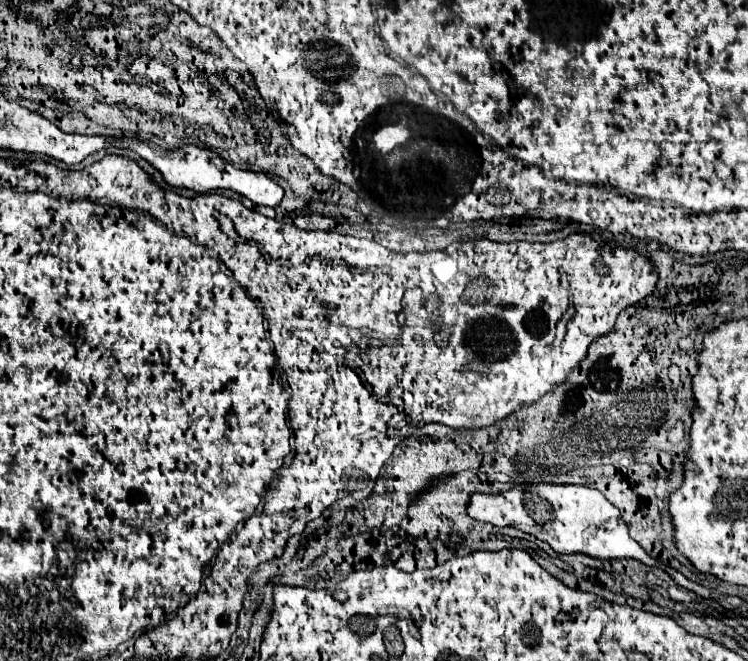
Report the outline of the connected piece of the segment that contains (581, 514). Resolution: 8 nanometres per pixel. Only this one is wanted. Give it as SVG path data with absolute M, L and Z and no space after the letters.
M527 485L509 489L499 495L483 495L475 493L469 503L469 515L483 523L493 523L495 527L515 527L523 533L529 533L551 545L557 553L583 553L601 561L617 561L617 559L635 559L647 567L661 567L678 585L695 592L699 597L713 600L719 594L709 588L686 578L680 572L664 566L651 555L643 551L643 547L629 537L625 523L615 505L611 505L597 489L587 485Z

